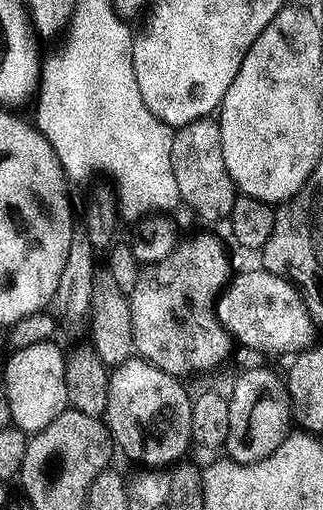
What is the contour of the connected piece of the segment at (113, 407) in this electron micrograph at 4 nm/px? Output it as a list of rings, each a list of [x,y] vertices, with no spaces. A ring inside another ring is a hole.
[[[133,356],[128,362],[123,362],[122,365],[110,371],[111,379],[109,380],[109,404],[107,405],[107,412],[105,415],[105,425],[112,443],[119,445],[119,450],[127,458],[132,458],[135,462],[140,462],[143,468],[171,468],[180,461],[179,458],[187,449],[192,449],[193,443],[191,441],[191,404],[193,401],[192,395],[187,395],[187,390],[182,386],[180,379],[173,374],[166,374],[161,372],[153,364],[149,364],[141,357]]]

